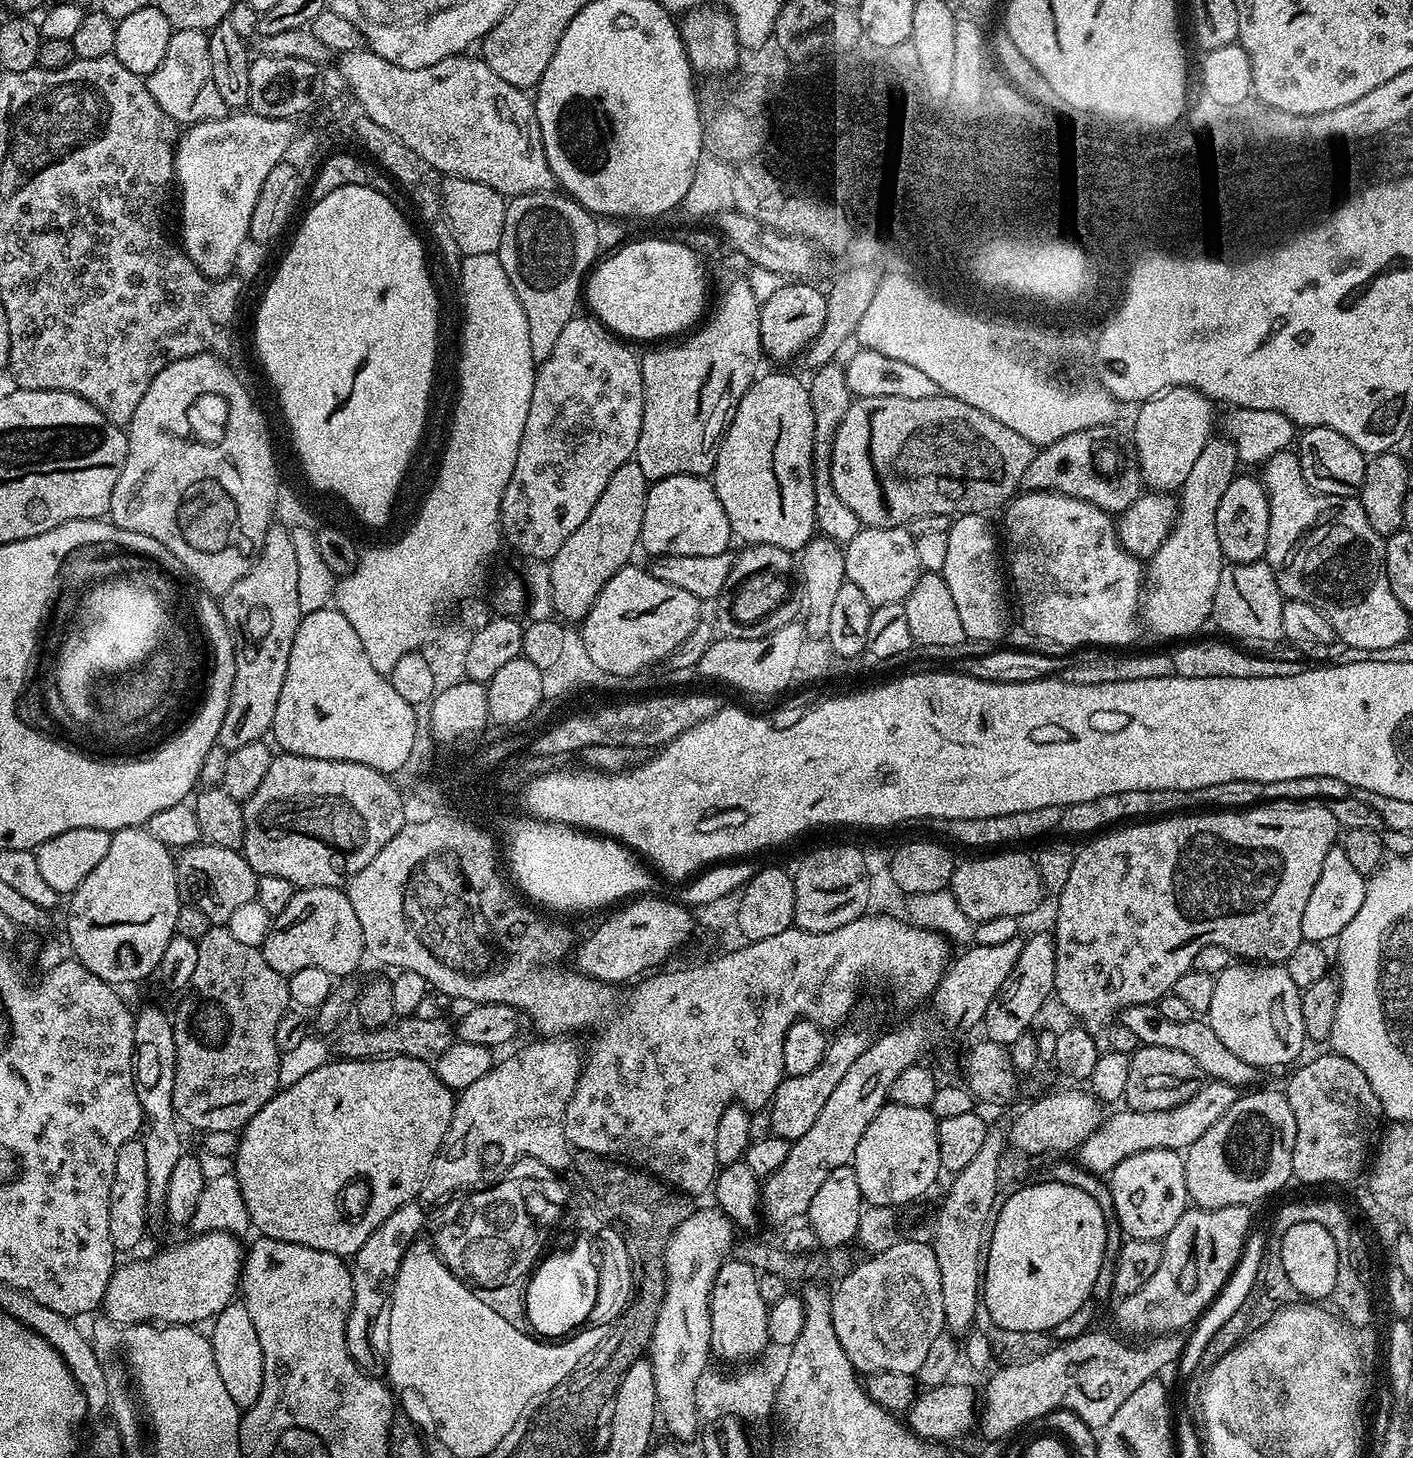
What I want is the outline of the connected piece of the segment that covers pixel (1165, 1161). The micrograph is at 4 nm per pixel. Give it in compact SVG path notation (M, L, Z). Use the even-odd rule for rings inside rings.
M1142 1150L1142 1154L1134 1154L1129 1160L1119 1164L1119 1166L1111 1172L1110 1187L1112 1189L1111 1211L1116 1211L1116 1220L1120 1223L1121 1230L1125 1232L1123 1235L1134 1240L1163 1241L1170 1234L1170 1230L1174 1230L1174 1222L1178 1222L1178 1218L1182 1218L1182 1214L1188 1211L1190 1207L1188 1187L1186 1186L1186 1174L1184 1173L1184 1156L1174 1150Z

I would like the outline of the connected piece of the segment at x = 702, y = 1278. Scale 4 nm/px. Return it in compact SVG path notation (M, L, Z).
M719 1207L695 1209L687 1216L664 1242L662 1267L667 1278L667 1292L659 1307L658 1322L649 1344L648 1360L652 1365L656 1386L656 1418L659 1427L664 1428L678 1440L692 1439L700 1425L697 1410L695 1386L698 1377L708 1369L710 1350L714 1348L715 1328L712 1324L712 1292L718 1282L720 1269L734 1242L735 1225Z

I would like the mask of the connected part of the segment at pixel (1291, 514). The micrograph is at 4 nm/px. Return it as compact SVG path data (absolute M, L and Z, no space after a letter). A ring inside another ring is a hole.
M1285 450L1269 457L1262 469L1264 470L1260 473L1260 478L1267 490L1268 505L1271 507L1263 559L1277 581L1280 579L1280 568L1276 568L1276 564L1280 564L1280 552L1290 552L1293 546L1303 541L1305 534L1311 531L1315 519L1324 511L1324 503L1322 504L1323 499L1305 482L1300 462L1293 451Z

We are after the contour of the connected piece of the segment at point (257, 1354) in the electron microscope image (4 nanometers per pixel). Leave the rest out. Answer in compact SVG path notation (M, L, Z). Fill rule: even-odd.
M233 1302L225 1306L211 1321L210 1339L212 1342L214 1363L222 1376L227 1393L233 1398L238 1408L247 1410L258 1402L258 1394L262 1394L262 1378L264 1377L264 1355L262 1342L258 1342L258 1330L254 1330L254 1321L250 1318L250 1310L243 1302Z

